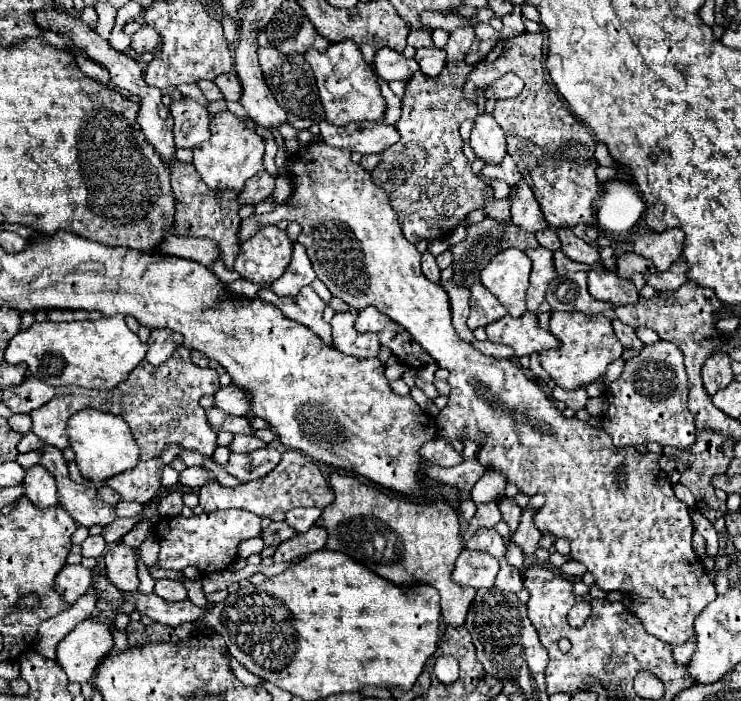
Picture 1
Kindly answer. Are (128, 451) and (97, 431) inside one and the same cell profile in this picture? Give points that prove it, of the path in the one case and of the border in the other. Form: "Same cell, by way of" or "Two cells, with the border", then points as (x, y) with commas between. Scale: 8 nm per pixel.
Same cell, by way of (111, 446)

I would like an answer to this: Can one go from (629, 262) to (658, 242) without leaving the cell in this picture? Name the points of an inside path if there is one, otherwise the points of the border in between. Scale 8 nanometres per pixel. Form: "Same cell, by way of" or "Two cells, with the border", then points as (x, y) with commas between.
Two cells, with the border (631, 248), (636, 253), (638, 253), (638, 255), (641, 255), (643, 258), (648, 258), (651, 261), (651, 264), (653, 264), (654, 270)

